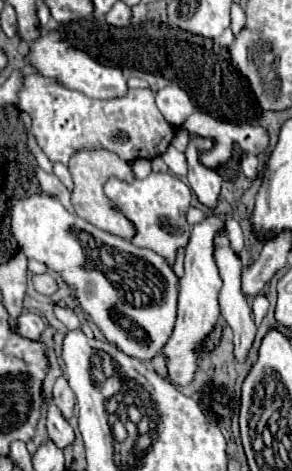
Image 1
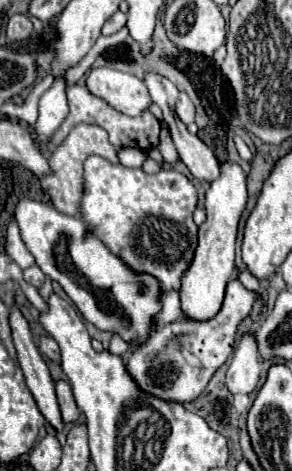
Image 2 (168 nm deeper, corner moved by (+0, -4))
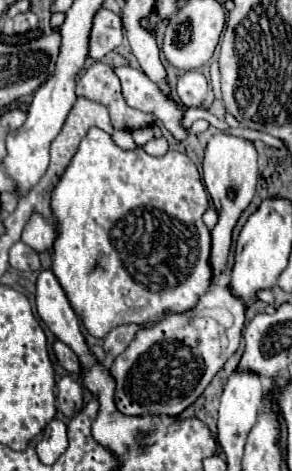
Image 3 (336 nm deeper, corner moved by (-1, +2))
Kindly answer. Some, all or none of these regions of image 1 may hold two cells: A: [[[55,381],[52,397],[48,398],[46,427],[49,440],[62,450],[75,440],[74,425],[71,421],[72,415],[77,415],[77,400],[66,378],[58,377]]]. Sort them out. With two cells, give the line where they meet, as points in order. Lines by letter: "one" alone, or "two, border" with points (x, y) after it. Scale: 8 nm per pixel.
A: two, border (52, 397), (53, 403), (70, 421)

